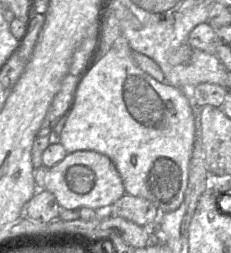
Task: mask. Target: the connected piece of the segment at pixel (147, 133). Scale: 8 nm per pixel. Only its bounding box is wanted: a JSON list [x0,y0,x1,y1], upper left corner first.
[60,39,196,214]

